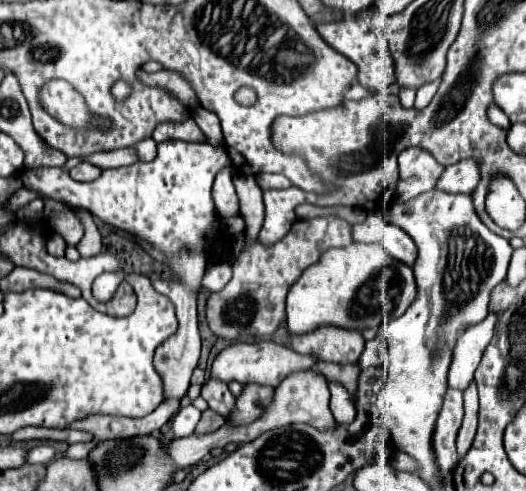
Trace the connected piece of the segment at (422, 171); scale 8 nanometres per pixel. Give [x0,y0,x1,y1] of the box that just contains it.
[396,148,444,202]

